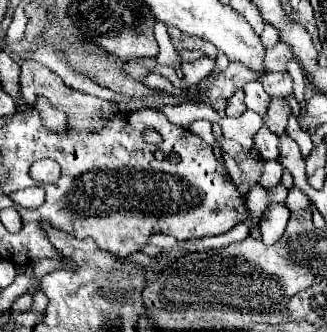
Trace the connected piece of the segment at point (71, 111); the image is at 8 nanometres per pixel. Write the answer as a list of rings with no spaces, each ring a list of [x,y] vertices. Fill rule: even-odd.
[[[27,60],[23,64],[23,70],[20,74],[20,92],[27,104],[35,104],[37,96],[47,96],[53,102],[53,106],[67,112],[69,124],[75,128],[81,128],[81,130],[93,130],[93,128],[99,130],[107,116],[113,116],[113,112],[119,112],[115,102],[107,102],[107,100],[101,100],[101,98],[95,98],[89,94],[81,94],[81,92],[67,88],[57,74],[53,74],[49,68],[39,64],[39,62],[33,62],[33,60]]]

